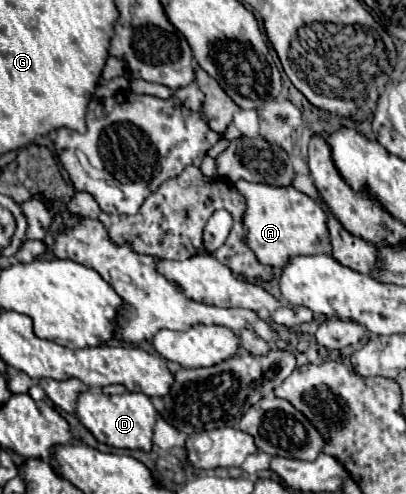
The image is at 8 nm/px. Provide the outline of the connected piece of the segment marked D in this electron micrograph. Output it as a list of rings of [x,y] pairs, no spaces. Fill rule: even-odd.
[[[84,391],[78,395],[76,415],[80,423],[94,433],[100,443],[118,447],[118,449],[152,449],[152,429],[156,423],[156,409],[144,393],[122,393],[122,395],[104,395]]]

